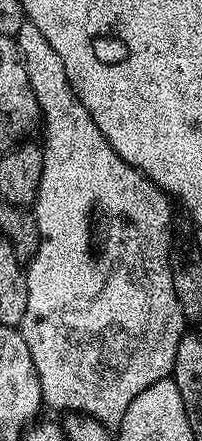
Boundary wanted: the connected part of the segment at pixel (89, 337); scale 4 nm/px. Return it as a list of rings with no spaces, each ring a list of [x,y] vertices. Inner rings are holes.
[[[30,22],[21,26],[17,37],[17,47],[23,53],[23,64],[29,74],[29,82],[35,97],[39,103],[41,113],[41,128],[43,140],[43,169],[41,170],[41,186],[39,193],[35,195],[33,211],[35,221],[39,227],[39,249],[37,254],[26,265],[27,289],[29,290],[29,302],[25,306],[25,318],[17,326],[19,332],[25,338],[25,346],[29,346],[29,354],[33,358],[33,366],[39,375],[43,399],[48,405],[55,408],[71,408],[67,410],[82,410],[86,415],[95,417],[104,424],[107,420],[107,388],[119,388],[119,380],[127,380],[127,376],[160,376],[162,380],[168,379],[175,371],[175,363],[171,356],[177,358],[177,346],[185,335],[185,321],[181,302],[177,302],[177,290],[173,290],[173,274],[169,270],[169,254],[173,239],[173,227],[171,228],[171,204],[167,193],[162,192],[148,176],[139,173],[139,169],[131,168],[129,162],[125,162],[113,150],[113,146],[107,144],[107,139],[97,130],[89,110],[81,106],[69,78],[65,74],[65,66],[61,58],[57,58],[57,50],[49,46],[45,34],[37,30]]]

